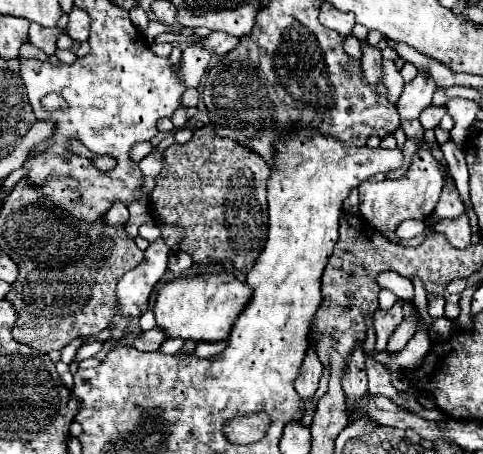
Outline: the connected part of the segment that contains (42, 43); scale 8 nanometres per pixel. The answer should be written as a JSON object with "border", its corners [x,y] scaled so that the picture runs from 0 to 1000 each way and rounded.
{"border":[[[64,51],[60,95],[89,108],[97,121],[110,121],[114,117],[114,90],[126,73],[135,73],[135,64],[126,64],[126,59],[85,59],[77,51]]]}

